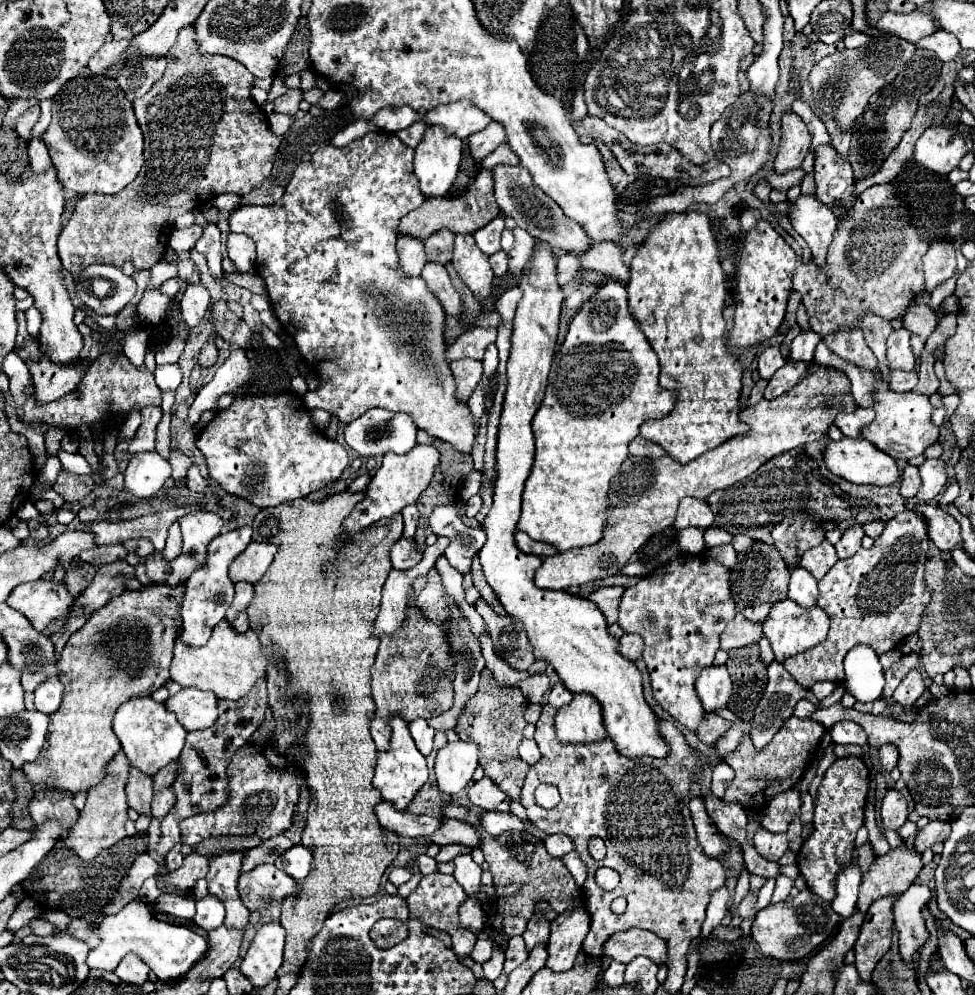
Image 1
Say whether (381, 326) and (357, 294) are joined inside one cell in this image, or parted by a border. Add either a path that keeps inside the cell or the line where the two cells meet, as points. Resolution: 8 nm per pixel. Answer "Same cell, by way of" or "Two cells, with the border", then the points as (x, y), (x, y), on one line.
Same cell, by way of (371, 315)

